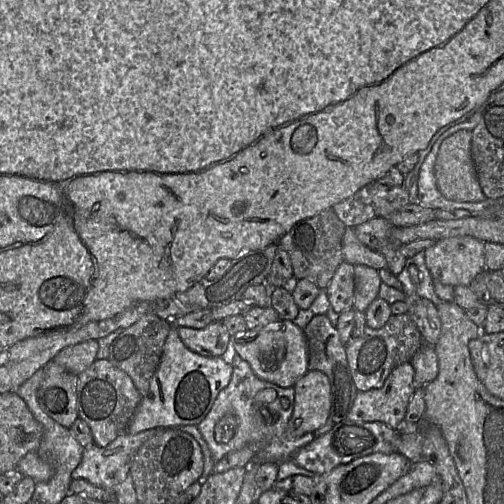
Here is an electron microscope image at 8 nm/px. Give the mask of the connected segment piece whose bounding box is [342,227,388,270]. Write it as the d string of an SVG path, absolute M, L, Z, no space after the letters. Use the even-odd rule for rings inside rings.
M346 227L342 239L343 259L353 265L363 264L377 270L387 268L383 254L361 243L355 233L355 227Z

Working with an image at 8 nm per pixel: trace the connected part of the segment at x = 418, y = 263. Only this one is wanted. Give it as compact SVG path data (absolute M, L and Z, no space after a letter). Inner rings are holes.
M424 251L407 258L397 278L402 283L402 290L406 296L418 295L435 305L442 301L434 291L434 279L426 266Z

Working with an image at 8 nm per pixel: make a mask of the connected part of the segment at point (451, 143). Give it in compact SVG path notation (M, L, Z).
M458 130L447 137L438 152L434 173L440 193L455 201L486 199L471 152L472 131Z

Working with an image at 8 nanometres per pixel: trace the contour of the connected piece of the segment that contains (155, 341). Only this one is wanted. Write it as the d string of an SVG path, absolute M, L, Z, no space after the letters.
M149 312L123 329L110 345L109 361L131 377L142 397L148 393L150 380L160 364L164 344L172 327L171 321Z

